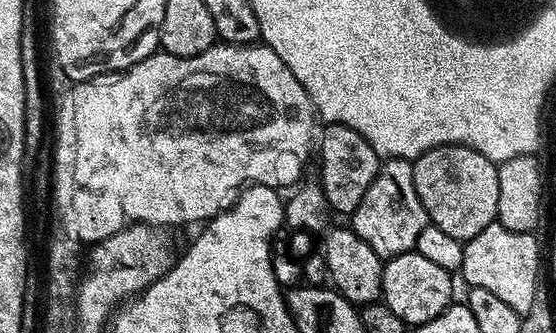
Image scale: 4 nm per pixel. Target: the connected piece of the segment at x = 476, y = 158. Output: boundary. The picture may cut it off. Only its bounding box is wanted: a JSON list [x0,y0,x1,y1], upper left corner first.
[413,145,499,243]

